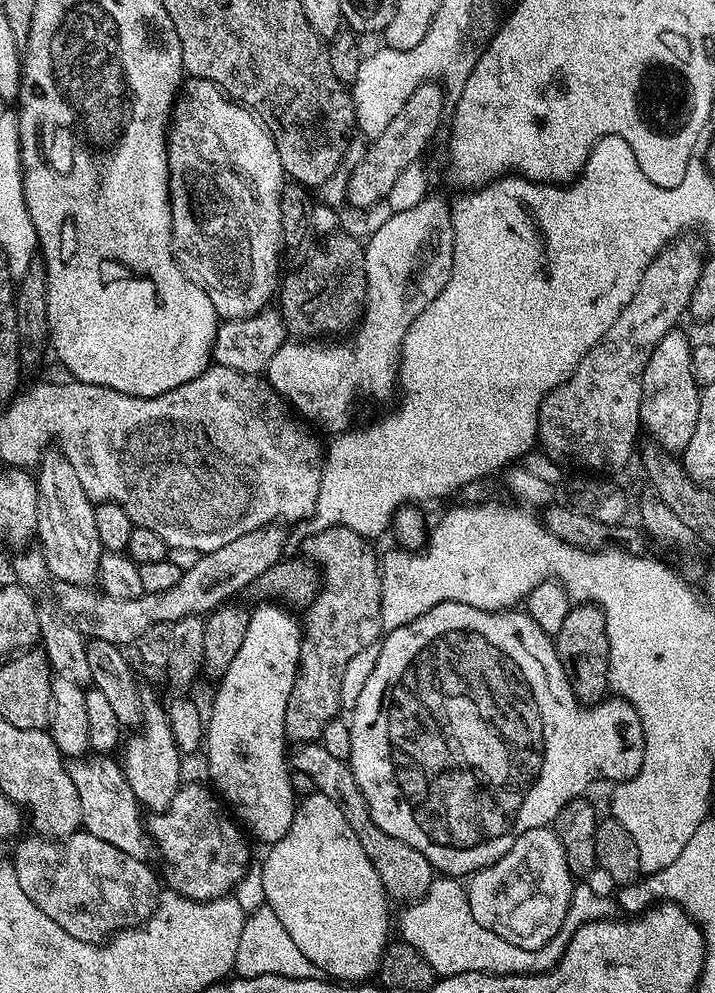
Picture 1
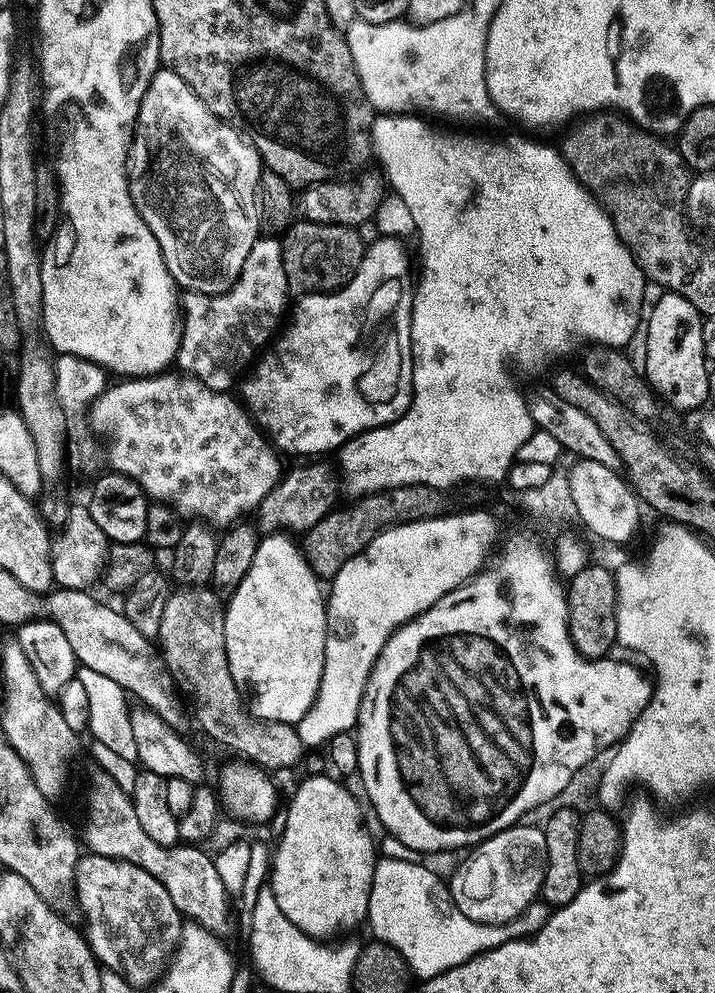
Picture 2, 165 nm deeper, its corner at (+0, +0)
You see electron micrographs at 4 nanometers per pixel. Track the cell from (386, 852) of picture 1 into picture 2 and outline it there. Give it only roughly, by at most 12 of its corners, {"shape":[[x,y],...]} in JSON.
{"shape":[[184,586],[158,647],[195,723],[265,770],[299,765],[295,727],[253,716],[221,597]]}

